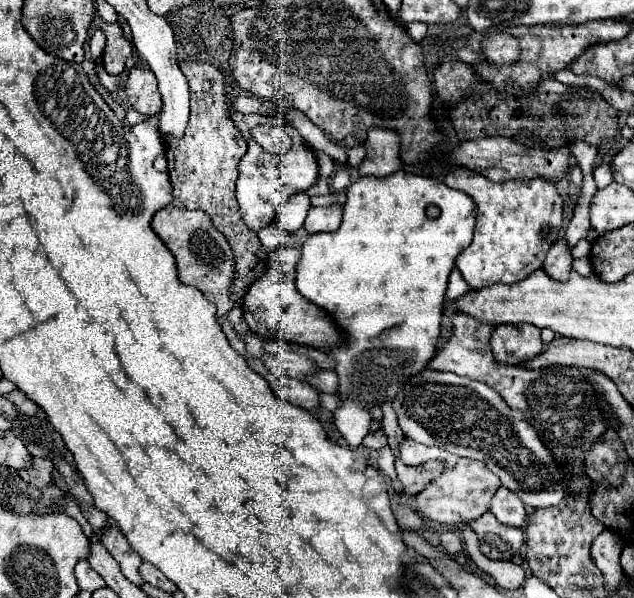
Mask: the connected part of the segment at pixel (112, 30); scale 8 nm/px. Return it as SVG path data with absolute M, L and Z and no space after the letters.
M104 23L100 25L102 33L106 35L106 49L104 49L104 69L110 75L122 75L126 67L126 59L132 53L132 43L124 39L122 29L118 23Z

